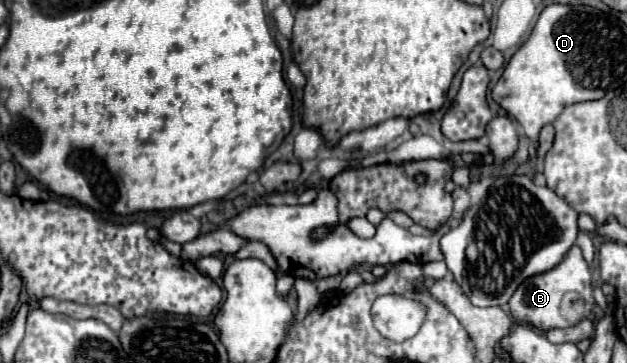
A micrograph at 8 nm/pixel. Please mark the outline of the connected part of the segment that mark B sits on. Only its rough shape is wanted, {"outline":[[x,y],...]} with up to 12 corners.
{"outline":[[581,248],[521,282],[509,300],[515,322],[567,328],[565,294],[591,288]]}

